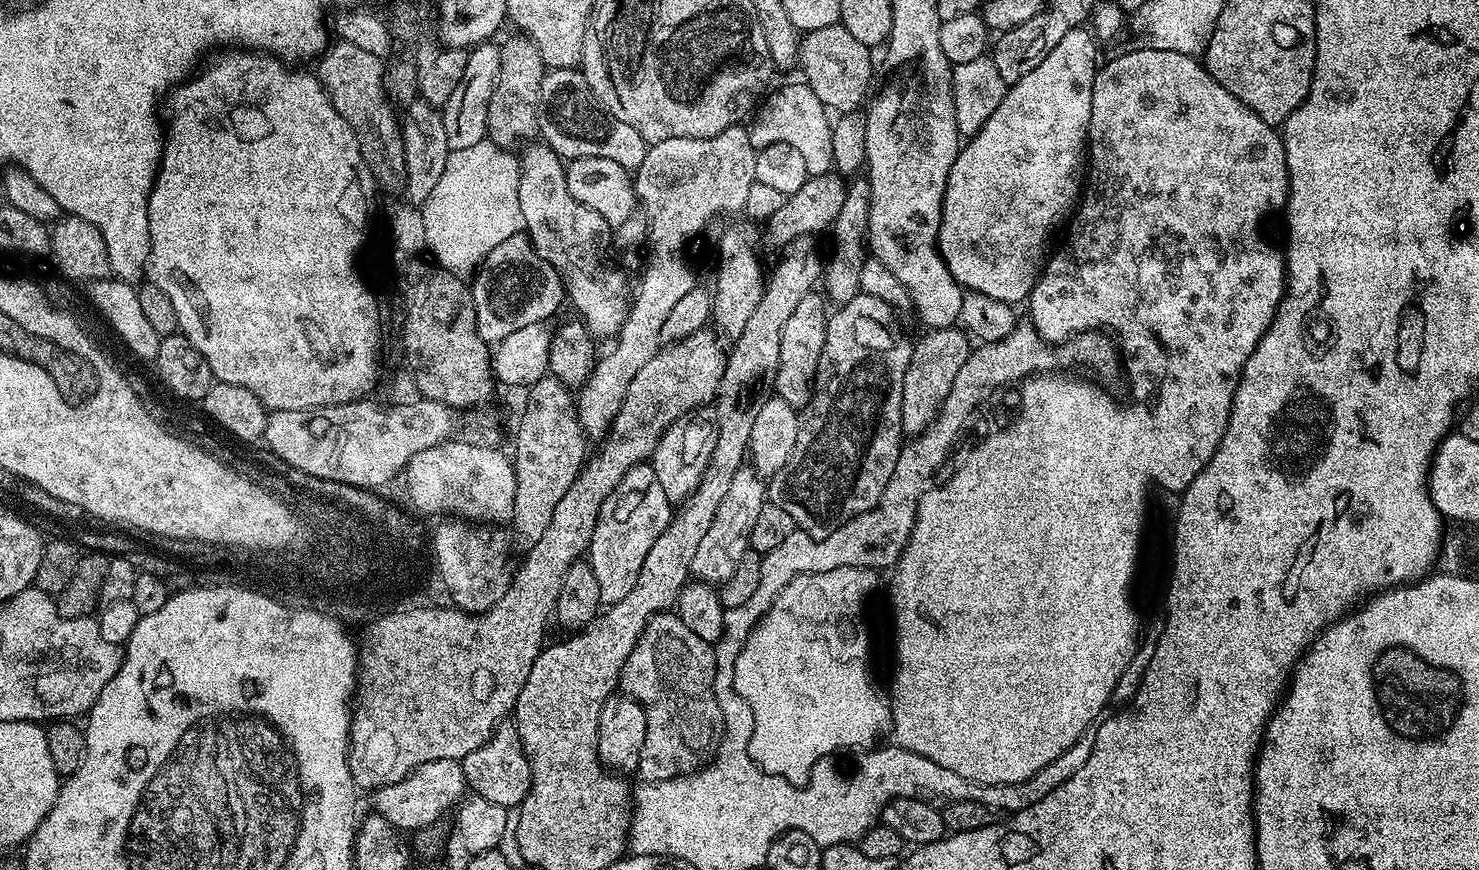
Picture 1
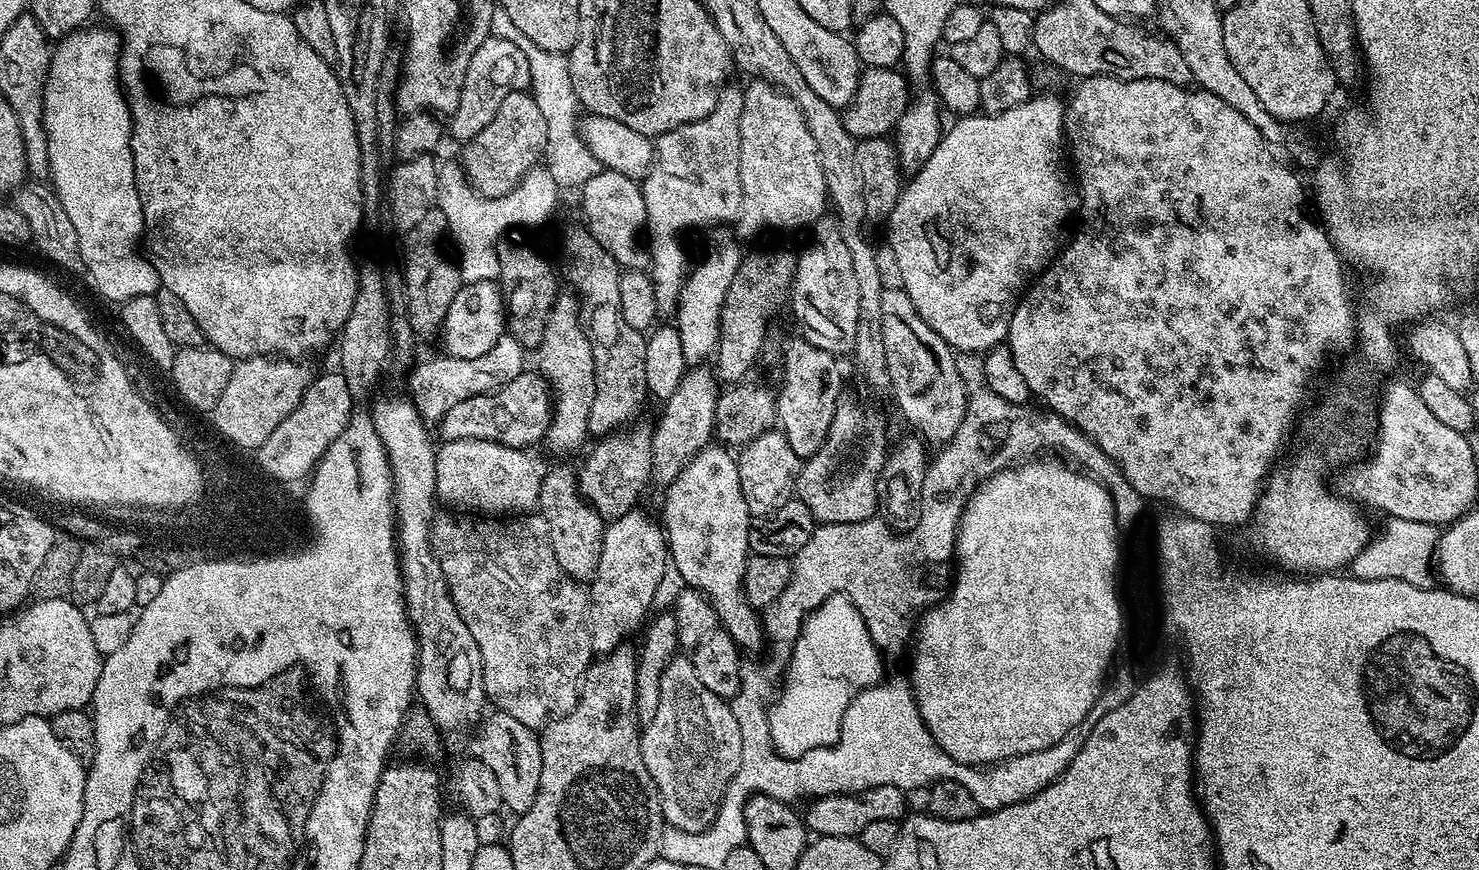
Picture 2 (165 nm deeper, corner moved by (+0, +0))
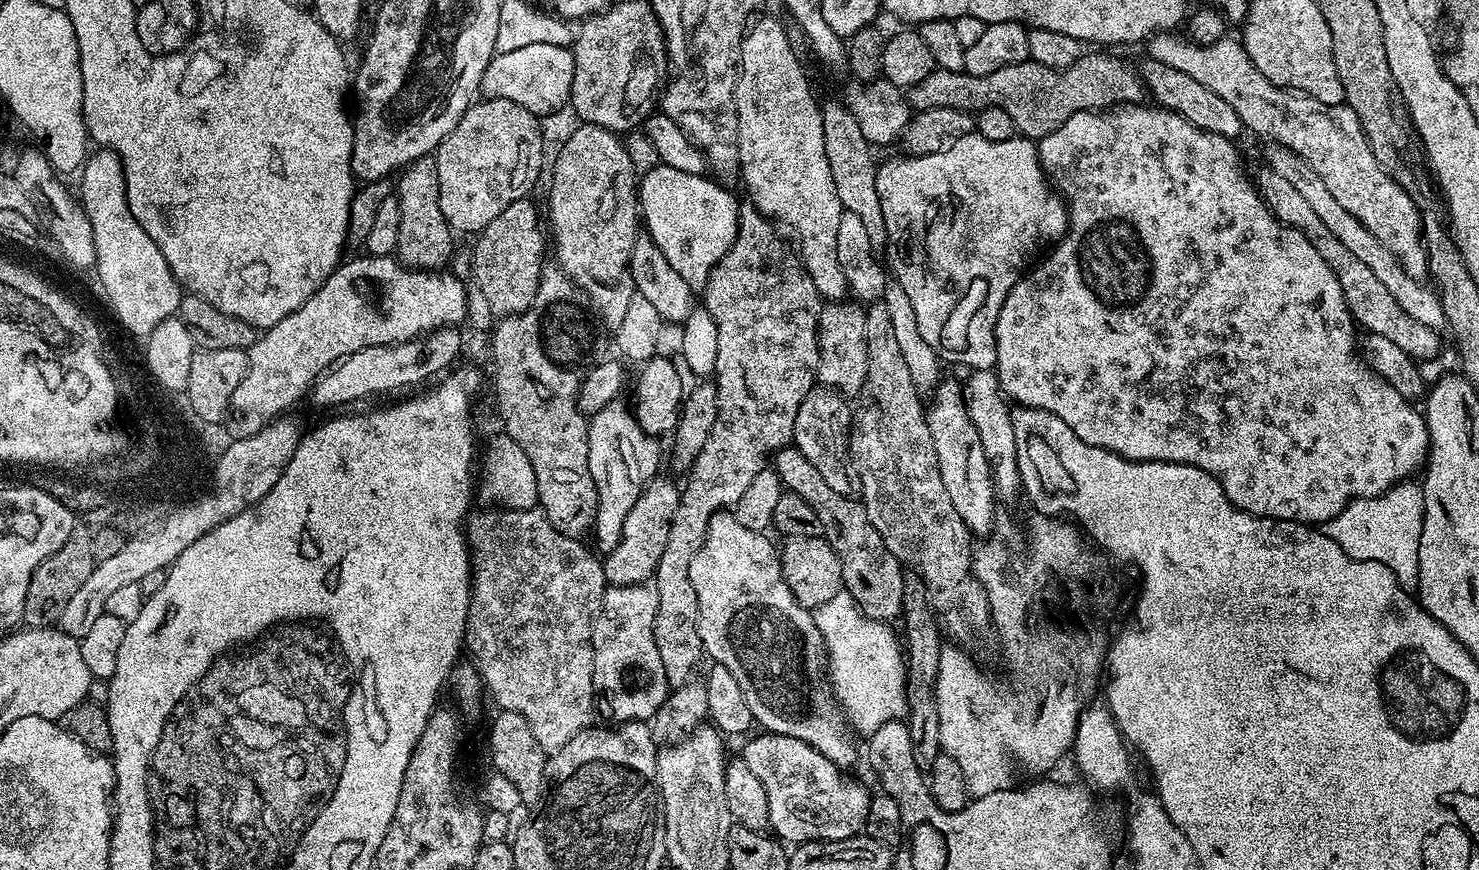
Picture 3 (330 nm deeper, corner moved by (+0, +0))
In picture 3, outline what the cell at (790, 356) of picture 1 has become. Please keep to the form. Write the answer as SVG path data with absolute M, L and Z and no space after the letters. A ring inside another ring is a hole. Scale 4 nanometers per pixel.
M813 386L802 398L802 406L798 406L798 418L794 418L794 434L792 444L810 458L818 474L838 494L851 496L857 491L858 481L850 471L848 459L848 436L852 432L854 412L849 401L834 388Z

